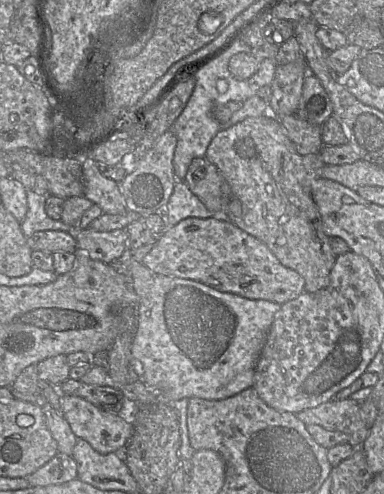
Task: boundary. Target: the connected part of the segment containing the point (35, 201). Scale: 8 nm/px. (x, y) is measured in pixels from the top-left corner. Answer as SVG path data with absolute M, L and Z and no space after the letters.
M27 190L28 211L24 220L21 222L21 229L24 235L29 237L37 231L60 230L68 232L76 238L76 235L82 229L79 226L70 226L61 220L50 218L45 211L46 198L47 196L45 195Z

